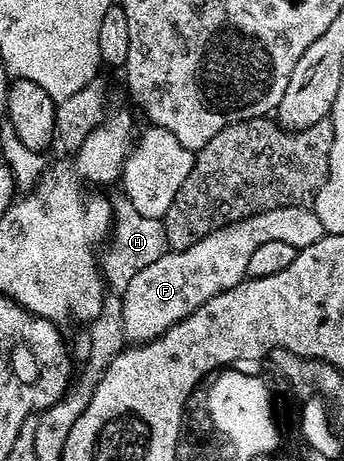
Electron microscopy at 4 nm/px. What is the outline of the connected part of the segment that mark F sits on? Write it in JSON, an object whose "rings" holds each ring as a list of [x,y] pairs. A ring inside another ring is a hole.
{"rings":[[[290,205],[221,227],[193,243],[193,247],[165,252],[149,267],[137,272],[121,292],[124,338],[131,343],[156,341],[162,333],[171,332],[181,319],[193,315],[197,307],[209,303],[213,295],[240,285],[247,277],[249,259],[257,247],[265,243],[289,243],[298,251],[317,243],[323,236],[325,230],[314,208]]]}

